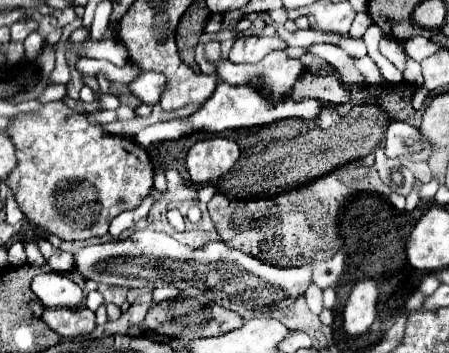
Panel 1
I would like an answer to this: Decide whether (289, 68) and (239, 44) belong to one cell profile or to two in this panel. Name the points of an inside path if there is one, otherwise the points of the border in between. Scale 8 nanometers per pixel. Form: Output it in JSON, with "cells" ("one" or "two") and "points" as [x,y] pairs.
{"cells":"two","points":[[228,59],[235,64],[256,64],[262,61],[262,59],[269,53],[269,50],[277,48],[286,48]]}

